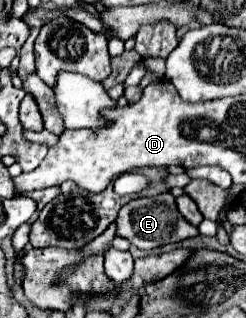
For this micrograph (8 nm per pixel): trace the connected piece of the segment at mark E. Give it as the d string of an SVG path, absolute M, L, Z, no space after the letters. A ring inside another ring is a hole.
M162 193L162 195L156 195L156 197L140 197L140 199L132 199L130 203L126 203L118 213L116 229L118 229L116 231L118 237L128 239L132 245L136 245L138 249L144 249L144 251L200 235L198 227L190 225L180 215L180 211L176 209L176 201L170 193Z

